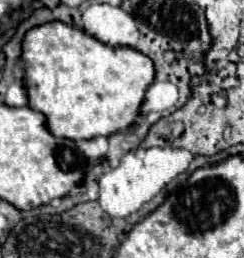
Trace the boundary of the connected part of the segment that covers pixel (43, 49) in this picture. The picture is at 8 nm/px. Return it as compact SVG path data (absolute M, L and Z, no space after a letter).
M49 21L49 23L43 23L39 27L33 27L25 33L23 37L23 53L21 53L21 63L25 65L25 73L23 73L23 81L25 81L25 89L27 89L27 97L29 97L29 107L43 113L45 115L45 125L49 129L49 133L53 133L55 137L65 137L65 139L71 139L71 141L77 141L77 139L93 139L93 137L109 137L117 131L123 131L127 129L129 125L133 125L135 117L139 115L139 107L143 103L143 95L145 91L149 89L151 81L155 79L155 69L153 69L153 61L149 61L149 57L145 57L143 53L131 49L131 47L109 47L101 41L97 41L95 37L89 37L83 29L77 29L77 27L71 27L71 25L65 25L61 21Z

